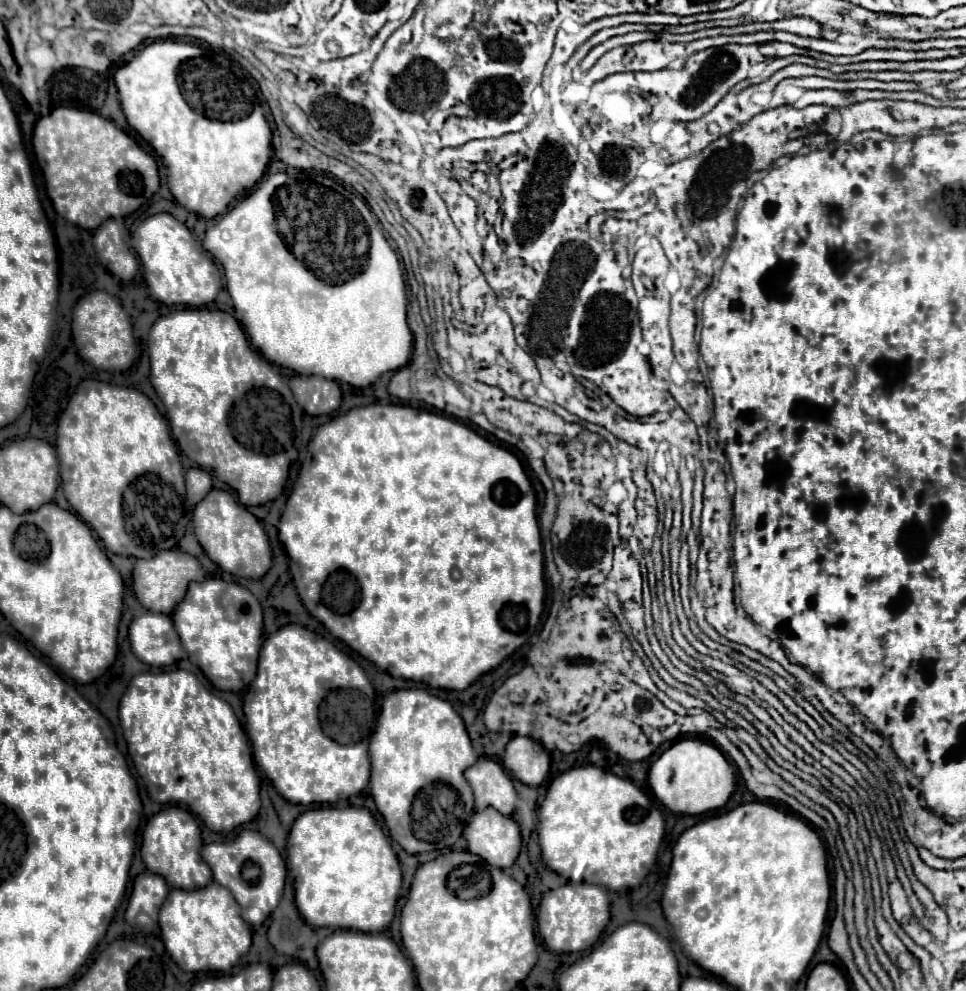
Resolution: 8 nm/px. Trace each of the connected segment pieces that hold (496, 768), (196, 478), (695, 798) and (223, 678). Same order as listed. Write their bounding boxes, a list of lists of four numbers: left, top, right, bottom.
[[464,757,516,815],[186,469,212,505],[648,739,734,815],[172,577,262,691]]

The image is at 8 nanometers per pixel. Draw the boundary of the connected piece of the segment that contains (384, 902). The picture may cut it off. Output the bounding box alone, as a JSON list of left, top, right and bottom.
[286,807,402,933]

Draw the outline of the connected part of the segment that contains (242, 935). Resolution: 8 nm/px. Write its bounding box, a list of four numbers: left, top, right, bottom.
[158,881,252,973]

